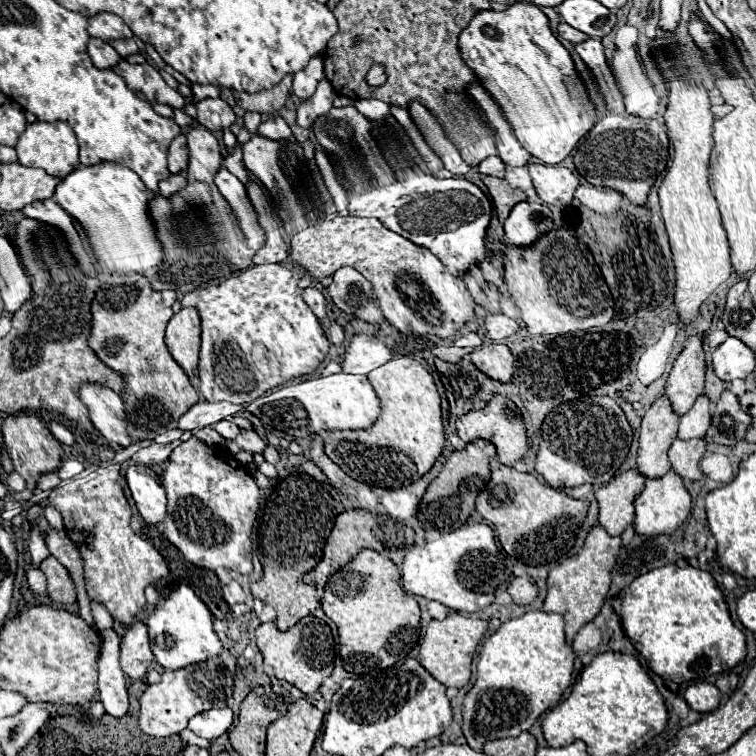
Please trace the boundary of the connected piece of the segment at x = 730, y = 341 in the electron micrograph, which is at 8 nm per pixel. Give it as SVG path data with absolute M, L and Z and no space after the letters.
M729 336L713 352L713 368L715 374L725 382L731 382L735 378L743 380L755 370L755 354L741 340Z

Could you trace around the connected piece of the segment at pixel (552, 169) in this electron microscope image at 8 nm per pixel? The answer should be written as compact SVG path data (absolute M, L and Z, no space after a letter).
M527 164L533 178L533 186L545 204L568 206L573 192L579 186L579 178L563 166Z

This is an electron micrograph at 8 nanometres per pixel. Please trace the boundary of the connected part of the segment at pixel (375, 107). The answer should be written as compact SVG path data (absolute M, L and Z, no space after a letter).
M371 98L371 100L355 100L353 106L369 120L383 120L385 116L389 116L389 106L385 102L381 102L381 100L375 100L375 98Z

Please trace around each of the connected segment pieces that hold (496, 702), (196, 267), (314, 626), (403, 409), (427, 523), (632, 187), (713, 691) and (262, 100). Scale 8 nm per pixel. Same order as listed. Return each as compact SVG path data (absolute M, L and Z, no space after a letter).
M541 610L527 612L521 618L509 620L497 628L493 636L489 636L481 650L477 660L477 680L473 688L467 692L463 700L463 736L467 738L467 744L473 750L483 750L483 744L489 740L499 738L515 738L523 730L529 730L533 722L553 706L561 702L563 692L571 684L571 672L573 672L573 648L565 642L563 632L563 616L559 614L545 614Z
M193 128L187 134L189 170L187 186L169 198L153 196L149 214L157 228L157 238L163 244L165 258L161 268L149 270L147 278L155 290L175 290L187 294L213 278L227 278L253 264L253 254L237 224L229 202L217 190L213 178L221 168L223 156L217 138L207 128Z
M305 616L287 632L277 630L273 622L259 624L255 630L255 642L263 654L265 672L269 674L271 670L279 680L287 680L289 684L297 686L303 694L315 694L321 682L333 672L335 640L331 628L317 616Z
M399 356L389 360L387 364L371 370L367 374L373 384L377 396L381 398L381 416L377 422L365 430L333 430L325 436L325 454L351 478L377 486L377 488L403 488L411 482L417 482L423 474L427 474L433 462L441 456L445 446L443 422L441 422L441 399L437 394L433 376L413 358Z
M489 440L469 442L467 448L453 452L443 464L441 474L429 484L421 504L419 504L419 522L423 528L435 528L441 532L451 532L467 522L475 510L475 498L487 486L491 472L489 462L495 458L495 446Z
M607 114L581 140L575 152L577 172L593 186L619 190L635 204L647 204L647 194L655 178L665 170L669 158L669 140L665 128L657 120Z
M695 682L685 690L685 702L691 710L707 714L719 706L721 692L709 682Z
M287 74L277 86L269 90L261 90L255 94L249 92L233 92L237 104L247 110L247 112L259 112L259 114L275 114L287 100L289 90L291 90L291 80L293 76Z

